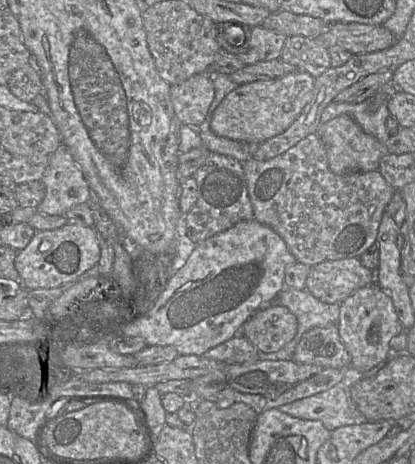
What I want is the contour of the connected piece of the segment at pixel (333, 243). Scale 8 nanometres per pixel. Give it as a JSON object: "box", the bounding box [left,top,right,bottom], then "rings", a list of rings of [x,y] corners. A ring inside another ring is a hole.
{"box":[242,133,396,266],"rings":[[[317,133],[308,135],[274,158],[250,158],[242,165],[254,219],[272,228],[286,242],[296,260],[309,266],[360,257],[376,243],[382,217],[396,191],[379,171],[334,174],[329,168],[325,146]]]}

